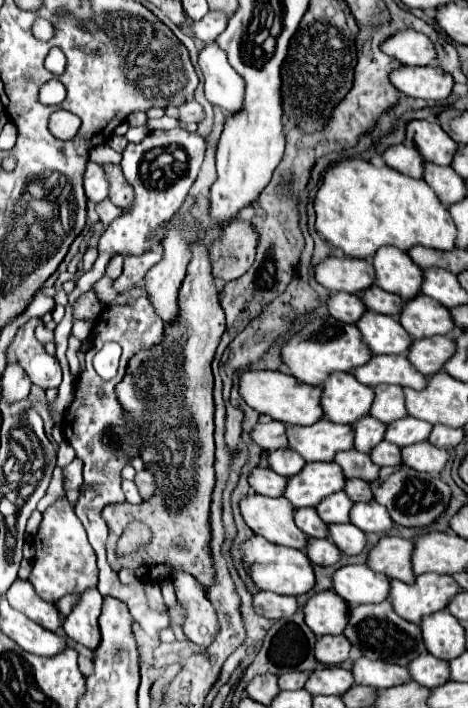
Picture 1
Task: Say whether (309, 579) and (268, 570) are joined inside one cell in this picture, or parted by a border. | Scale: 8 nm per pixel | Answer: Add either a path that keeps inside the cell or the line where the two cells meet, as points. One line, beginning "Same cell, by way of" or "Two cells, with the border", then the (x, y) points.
Same cell, by way of (288, 571)

